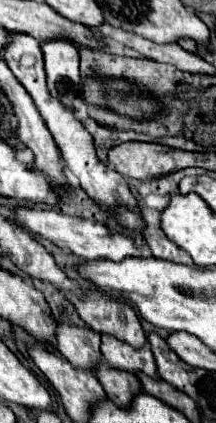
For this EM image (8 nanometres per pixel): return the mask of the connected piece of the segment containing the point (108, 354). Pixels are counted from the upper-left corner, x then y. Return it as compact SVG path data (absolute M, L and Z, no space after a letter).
M102 333L102 345L100 345L102 357L108 365L118 367L118 369L126 369L126 371L144 371L148 375L156 375L156 363L154 363L154 355L150 351L148 345L136 349L132 345L128 345L126 341L120 341L108 333Z

